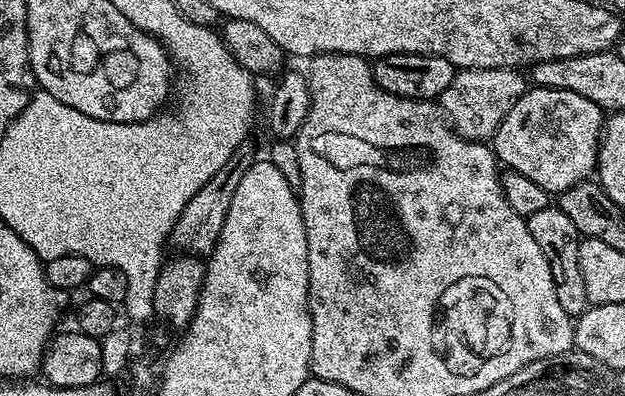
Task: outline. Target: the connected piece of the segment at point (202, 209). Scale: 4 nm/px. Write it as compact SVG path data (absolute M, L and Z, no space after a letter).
M249 142L241 143L224 165L224 169L217 171L200 189L200 193L196 193L196 197L192 197L192 201L184 205L169 237L172 247L174 243L178 250L175 252L185 253L190 257L206 257L214 250L220 237L220 229L224 229L224 217L228 217L228 205L232 205L232 196L236 194L236 185L240 185L240 177L244 177L244 173L256 161L256 155L250 146Z

